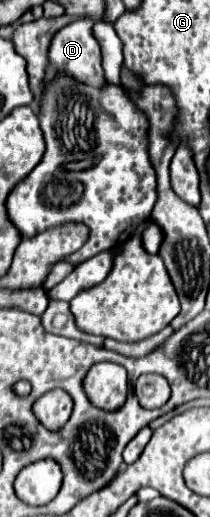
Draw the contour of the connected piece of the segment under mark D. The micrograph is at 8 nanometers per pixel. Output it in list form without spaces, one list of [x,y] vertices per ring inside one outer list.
[[[76,19],[62,27],[50,45],[48,57],[48,77],[52,67],[60,71],[70,71],[76,79],[92,85],[104,85],[104,69],[100,65],[100,45],[92,35],[92,19]]]

